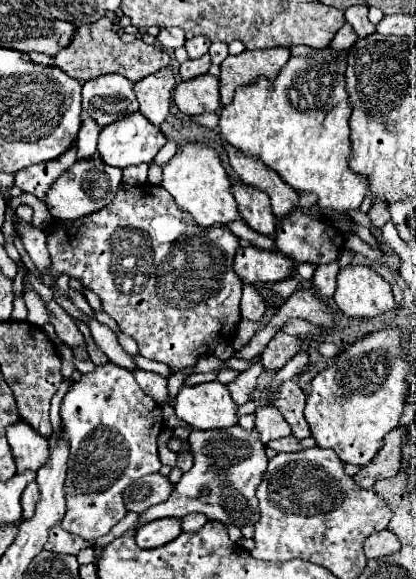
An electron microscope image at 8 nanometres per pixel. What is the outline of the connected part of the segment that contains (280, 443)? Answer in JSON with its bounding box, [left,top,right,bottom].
[267,435,315,453]

